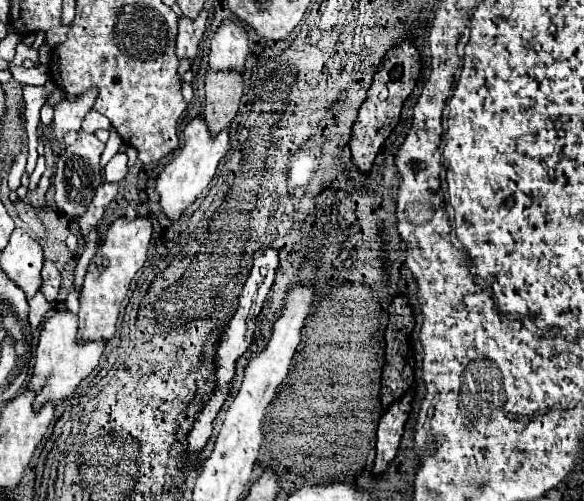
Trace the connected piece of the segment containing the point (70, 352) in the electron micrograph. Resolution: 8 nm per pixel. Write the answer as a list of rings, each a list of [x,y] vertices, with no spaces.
[[[59,311],[51,319],[47,319],[41,329],[39,345],[35,351],[31,389],[37,393],[37,397],[33,401],[33,407],[39,409],[47,401],[61,401],[69,397],[77,389],[77,385],[99,365],[103,351],[103,341],[77,343],[77,315],[69,311]]]

